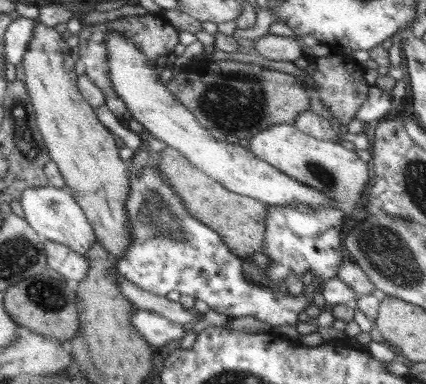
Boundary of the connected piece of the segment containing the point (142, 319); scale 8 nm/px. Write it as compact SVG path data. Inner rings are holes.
M137 309L131 315L133 328L150 343L157 348L172 341L177 341L185 337L186 330L179 323L175 323L157 312L141 311Z

